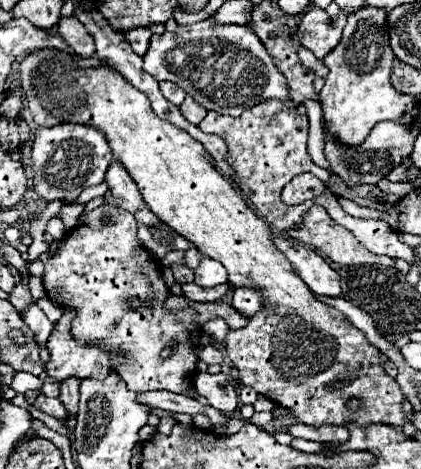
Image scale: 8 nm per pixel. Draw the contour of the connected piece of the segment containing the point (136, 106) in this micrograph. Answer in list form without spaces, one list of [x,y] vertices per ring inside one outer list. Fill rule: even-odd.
[[[39,49],[29,53],[19,63],[17,83],[37,125],[53,127],[59,123],[79,123],[101,131],[111,147],[113,157],[127,169],[131,179],[137,183],[143,201],[161,221],[165,221],[171,229],[191,241],[201,251],[201,255],[223,263],[229,273],[229,283],[233,283],[235,287],[255,285],[261,289],[265,297],[263,307],[257,311],[257,315],[251,317],[251,321],[243,329],[229,331],[225,341],[225,351],[233,365],[239,369],[241,383],[253,387],[259,395],[265,395],[275,405],[289,409],[301,423],[311,427],[347,427],[349,423],[403,425],[405,419],[401,403],[405,401],[405,395],[401,393],[393,377],[384,375],[379,349],[373,347],[361,331],[349,325],[349,321],[337,309],[323,305],[311,295],[309,287],[305,287],[301,277],[291,271],[285,255],[275,249],[269,225],[247,207],[231,181],[227,181],[217,171],[213,159],[203,153],[205,149],[201,147],[201,143],[197,143],[179,127],[153,115],[149,99],[145,99],[145,95],[137,91],[123,75],[117,75],[113,67],[105,67],[105,63],[101,63],[101,67],[79,67],[77,59],[65,51]],[[351,397],[363,401],[357,411],[349,411],[345,407],[347,399]]]

